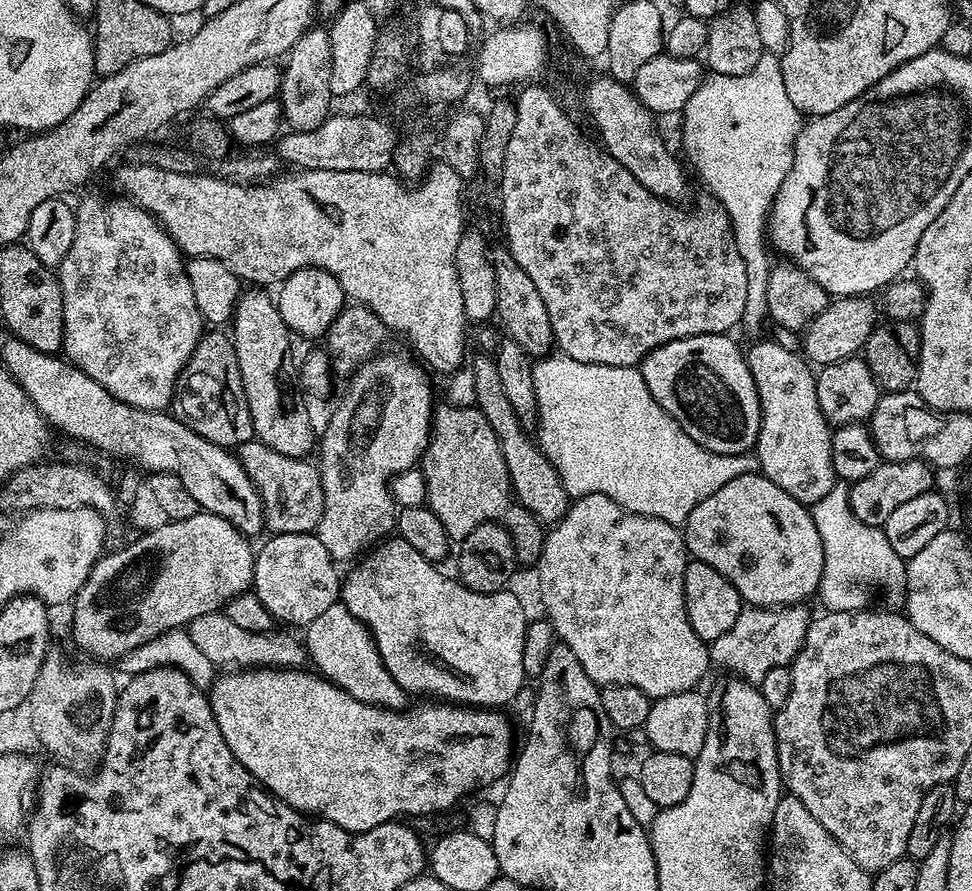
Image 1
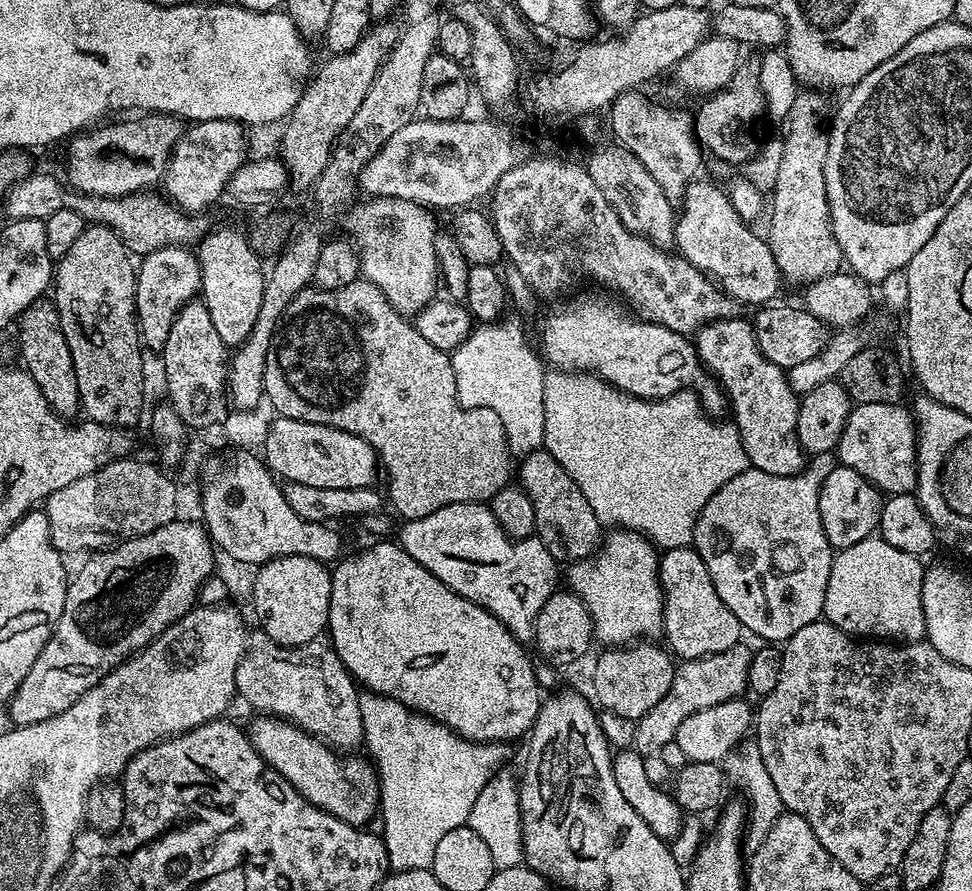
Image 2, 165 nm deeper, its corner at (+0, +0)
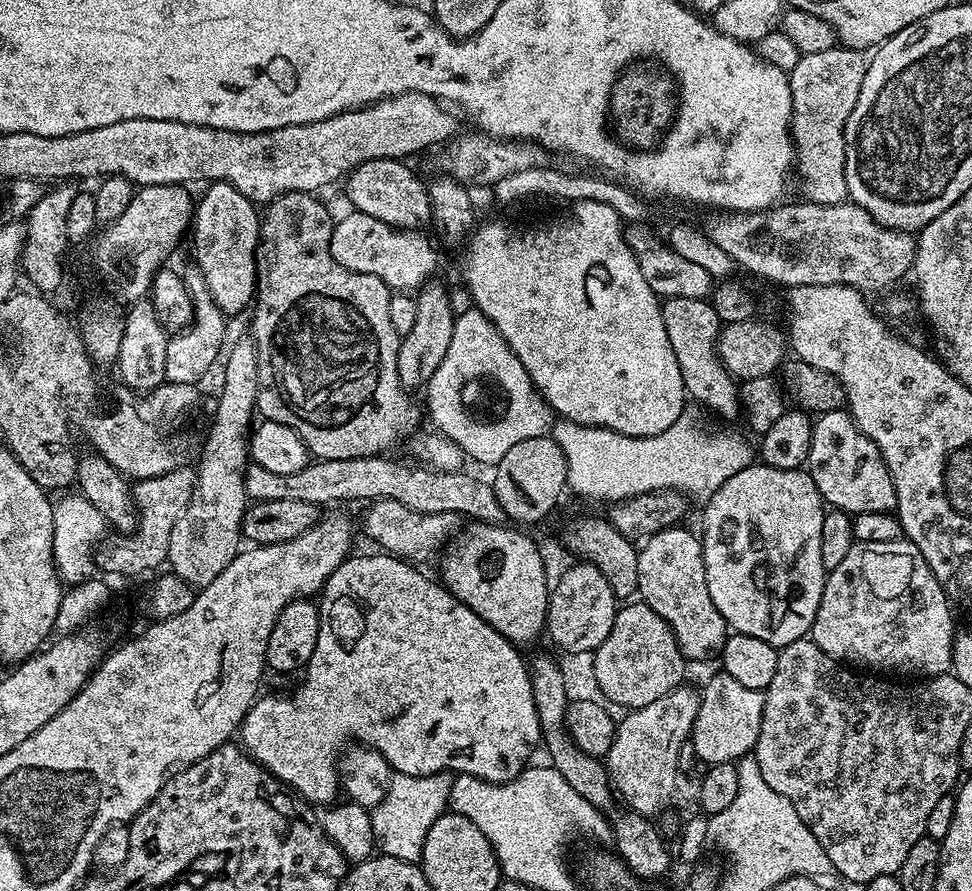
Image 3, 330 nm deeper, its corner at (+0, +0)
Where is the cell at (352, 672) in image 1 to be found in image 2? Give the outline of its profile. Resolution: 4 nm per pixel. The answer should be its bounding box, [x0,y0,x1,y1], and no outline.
[359,691,509,872]

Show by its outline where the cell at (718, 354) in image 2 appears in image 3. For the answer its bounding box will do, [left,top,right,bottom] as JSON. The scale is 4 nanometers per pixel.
[660,296,740,416]

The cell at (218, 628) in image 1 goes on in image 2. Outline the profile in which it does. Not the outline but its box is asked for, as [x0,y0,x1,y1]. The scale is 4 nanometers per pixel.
[235,631,363,752]

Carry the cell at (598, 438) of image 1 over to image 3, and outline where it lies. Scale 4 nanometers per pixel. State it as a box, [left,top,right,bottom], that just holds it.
[550,406,754,502]

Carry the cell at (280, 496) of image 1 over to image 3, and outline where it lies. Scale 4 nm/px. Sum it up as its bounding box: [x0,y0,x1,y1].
[364,500,461,566]

